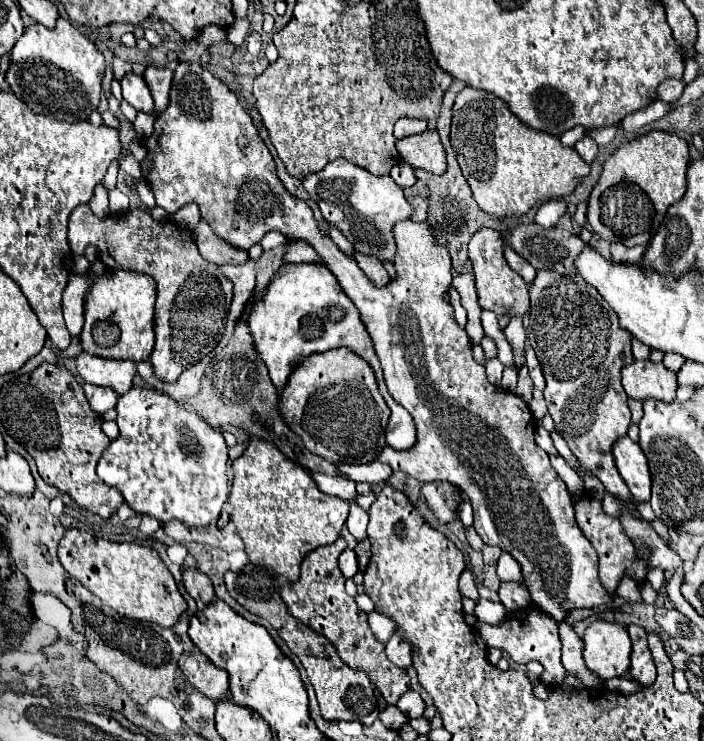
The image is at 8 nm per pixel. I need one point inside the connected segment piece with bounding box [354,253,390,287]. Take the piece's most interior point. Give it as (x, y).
(374, 272)

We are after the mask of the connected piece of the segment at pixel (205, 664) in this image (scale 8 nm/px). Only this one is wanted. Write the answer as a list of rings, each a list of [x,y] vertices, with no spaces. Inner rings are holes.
[[[196,647],[190,653],[184,653],[178,659],[180,671],[186,675],[186,679],[206,697],[212,701],[228,697],[228,673],[220,667],[216,667],[206,655],[202,655]]]

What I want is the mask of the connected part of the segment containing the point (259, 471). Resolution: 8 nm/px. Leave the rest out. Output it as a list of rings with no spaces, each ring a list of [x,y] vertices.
[[[250,439],[244,455],[232,461],[232,471],[234,479],[228,499],[232,505],[230,521],[236,525],[236,533],[246,545],[248,559],[254,565],[272,567],[276,573],[284,575],[290,583],[298,581],[300,563],[304,561],[304,557],[316,547],[328,545],[330,541],[338,539],[346,521],[346,501],[334,501],[334,497],[322,497],[314,481],[310,481],[310,473],[306,473],[306,469],[300,467],[298,463],[284,457],[270,441]]]

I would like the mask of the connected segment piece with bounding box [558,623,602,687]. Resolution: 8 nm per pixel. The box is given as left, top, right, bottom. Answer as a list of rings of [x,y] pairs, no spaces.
[[[558,623],[560,625],[560,639],[562,639],[562,665],[566,669],[566,675],[578,677],[586,687],[598,687],[602,685],[600,677],[594,675],[582,659],[582,649],[584,643],[582,639],[574,633],[574,629],[568,623]]]

